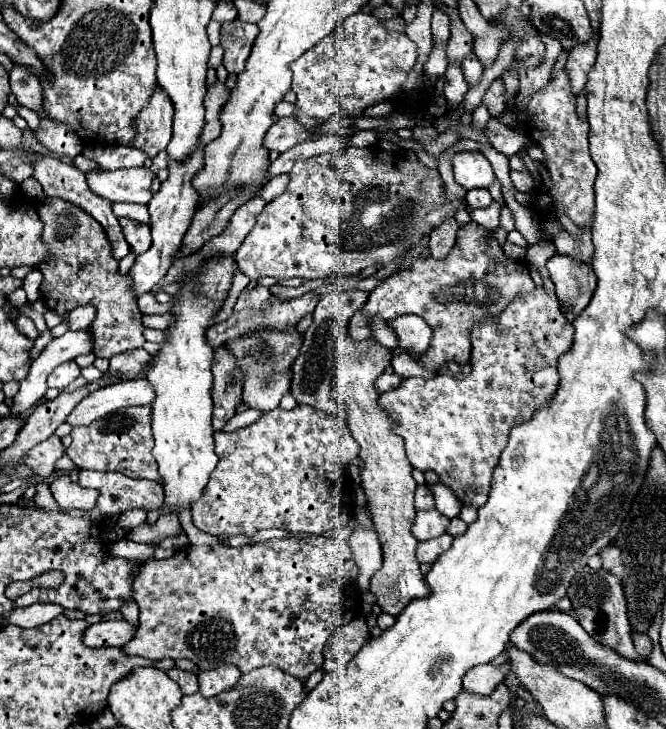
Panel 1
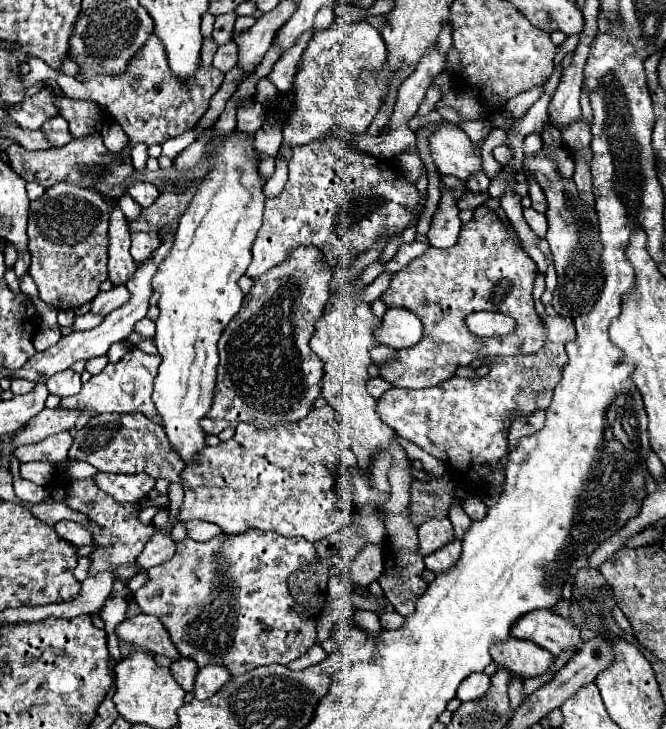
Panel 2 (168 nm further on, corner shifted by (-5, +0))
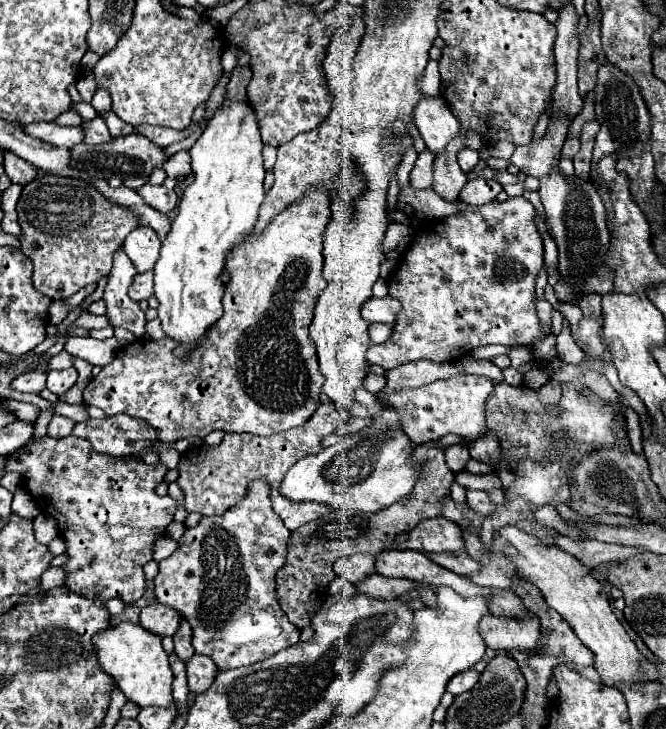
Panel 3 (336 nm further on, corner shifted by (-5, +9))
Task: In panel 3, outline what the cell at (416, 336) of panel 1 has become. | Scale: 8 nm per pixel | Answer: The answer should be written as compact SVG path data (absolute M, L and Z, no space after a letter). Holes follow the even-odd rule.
M391 296L371 298L371 300L367 300L367 304L363 304L363 308L361 308L361 316L363 316L369 324L375 324L375 322L395 324L399 312L401 312L401 302L395 300L395 298L391 298Z

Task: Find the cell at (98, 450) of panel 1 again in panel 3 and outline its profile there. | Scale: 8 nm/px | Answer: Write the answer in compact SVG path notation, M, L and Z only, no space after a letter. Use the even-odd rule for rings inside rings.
M117 414L105 418L87 418L85 422L75 424L73 436L89 440L93 450L99 454L131 456L157 442L159 432L149 428L145 420Z

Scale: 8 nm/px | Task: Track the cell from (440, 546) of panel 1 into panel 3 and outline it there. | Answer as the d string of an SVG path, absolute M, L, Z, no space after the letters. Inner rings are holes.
M425 552L425 556L429 556L429 560L433 560L435 564L439 564L459 576L467 576L467 574L473 574L479 570L479 564L467 552L461 552L457 556L449 556L447 552Z

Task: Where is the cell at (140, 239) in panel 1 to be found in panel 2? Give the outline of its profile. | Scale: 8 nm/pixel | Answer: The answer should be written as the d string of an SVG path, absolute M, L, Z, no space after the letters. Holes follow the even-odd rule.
M157 231L131 233L131 255L133 255L137 265L149 261L159 245L161 245L161 241L159 241L159 233Z

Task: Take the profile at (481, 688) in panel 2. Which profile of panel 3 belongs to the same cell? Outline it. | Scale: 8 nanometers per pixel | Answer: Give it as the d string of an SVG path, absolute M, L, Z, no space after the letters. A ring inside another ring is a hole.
M465 670L465 672L459 672L459 674L455 674L451 680L449 680L449 684L447 684L447 690L451 692L451 694L463 694L463 692L467 692L469 688L473 688L473 684L477 684L477 680L481 678L481 674L477 672L477 670Z

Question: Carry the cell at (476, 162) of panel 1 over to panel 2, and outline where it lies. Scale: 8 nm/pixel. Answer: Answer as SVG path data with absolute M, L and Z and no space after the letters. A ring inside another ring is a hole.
M441 121L429 137L429 151L431 151L431 157L437 165L437 171L441 175L455 175L465 181L475 171L481 171L481 155L477 153L477 149L473 147L473 143L469 141L469 137L465 135L465 131L459 125L451 125L447 121Z

